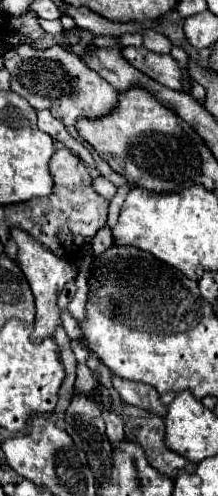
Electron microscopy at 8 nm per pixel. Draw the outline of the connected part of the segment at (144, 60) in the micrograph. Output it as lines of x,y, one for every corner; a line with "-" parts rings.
124,48
122,56
152,80
172,90
184,90
182,68
170,54
156,54
148,48

